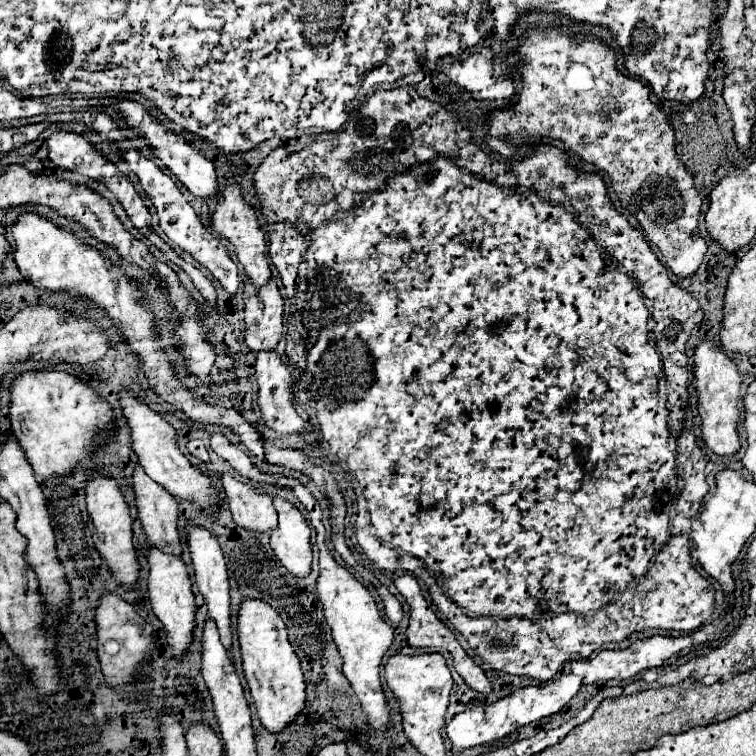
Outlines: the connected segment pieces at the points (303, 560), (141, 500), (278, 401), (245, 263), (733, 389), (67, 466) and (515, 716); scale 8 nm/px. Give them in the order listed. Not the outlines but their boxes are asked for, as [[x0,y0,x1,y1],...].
[[271,496,311,578],[133,464,181,554],[255,350,303,436],[211,178,271,288],[695,338,741,454],[9,370,113,478],[447,674,581,750]]

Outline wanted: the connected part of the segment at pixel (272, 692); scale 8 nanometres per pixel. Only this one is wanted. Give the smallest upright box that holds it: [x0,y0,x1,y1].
[237,596,305,732]

